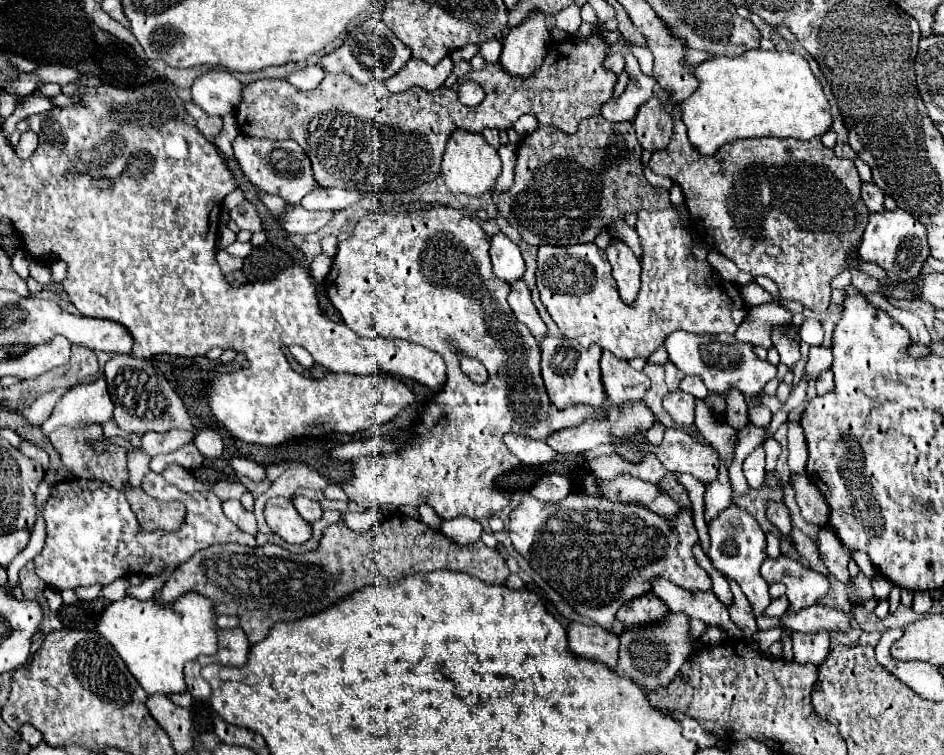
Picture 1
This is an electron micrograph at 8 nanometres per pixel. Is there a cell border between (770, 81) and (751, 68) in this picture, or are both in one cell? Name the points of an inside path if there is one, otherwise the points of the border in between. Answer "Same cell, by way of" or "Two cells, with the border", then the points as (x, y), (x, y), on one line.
Same cell, by way of (760, 78)

